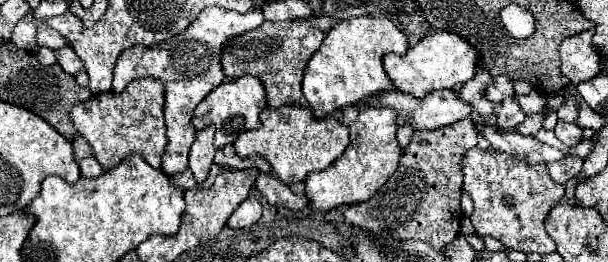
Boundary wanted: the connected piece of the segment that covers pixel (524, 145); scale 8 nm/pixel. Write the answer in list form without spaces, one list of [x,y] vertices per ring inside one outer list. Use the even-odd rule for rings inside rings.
[[[476,124],[476,130],[484,134],[484,138],[490,142],[494,150],[508,152],[508,156],[524,160],[526,164],[548,164],[564,158],[564,152],[558,148],[552,148],[548,144],[538,142],[536,138],[522,136],[518,132],[498,132],[498,128],[484,128]]]

